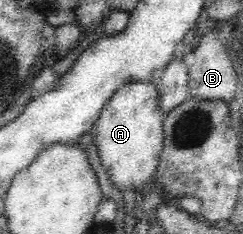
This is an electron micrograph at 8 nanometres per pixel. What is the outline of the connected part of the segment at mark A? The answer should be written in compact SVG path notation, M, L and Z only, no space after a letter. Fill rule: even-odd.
M154 83L118 88L101 110L96 122L94 145L110 182L120 191L135 191L155 176L164 145L164 117Z

